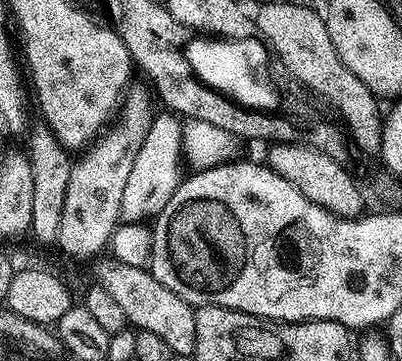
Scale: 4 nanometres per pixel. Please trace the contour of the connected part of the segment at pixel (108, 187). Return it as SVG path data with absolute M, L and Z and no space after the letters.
M139 89L130 93L124 96L117 125L108 126L86 148L83 153L86 154L74 162L67 180L67 197L63 197L63 221L59 225L56 246L77 259L100 256L104 252L101 250L110 246L113 230L120 222L128 174L152 123L148 95Z

